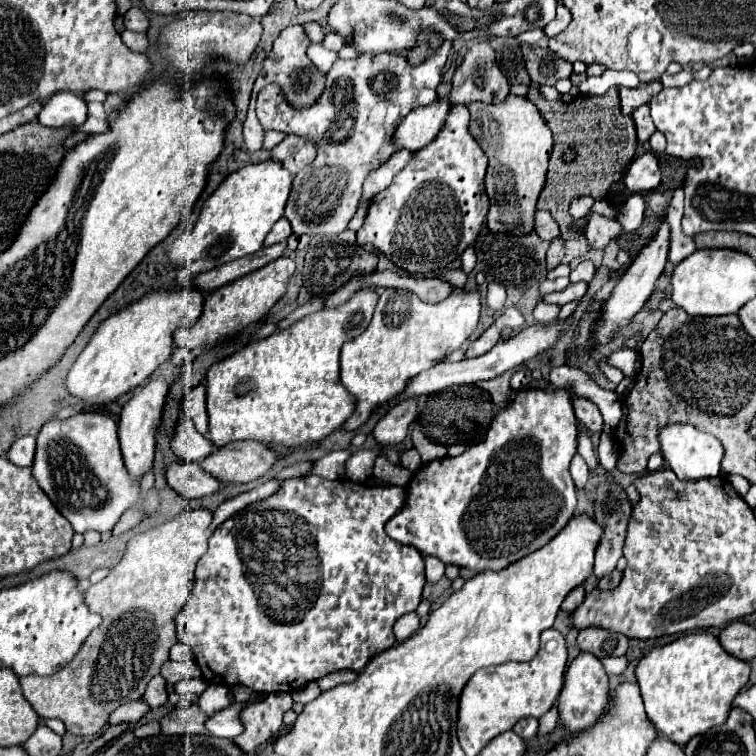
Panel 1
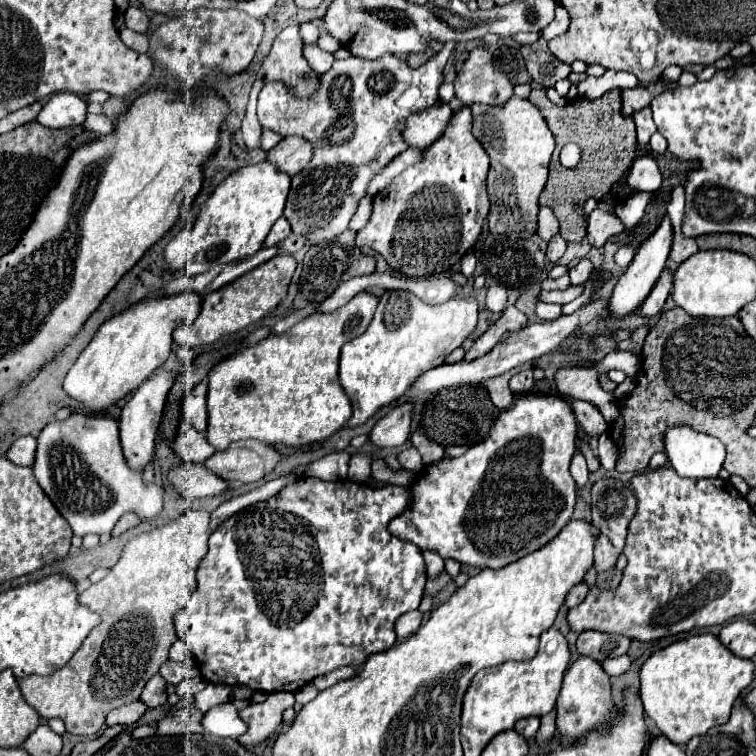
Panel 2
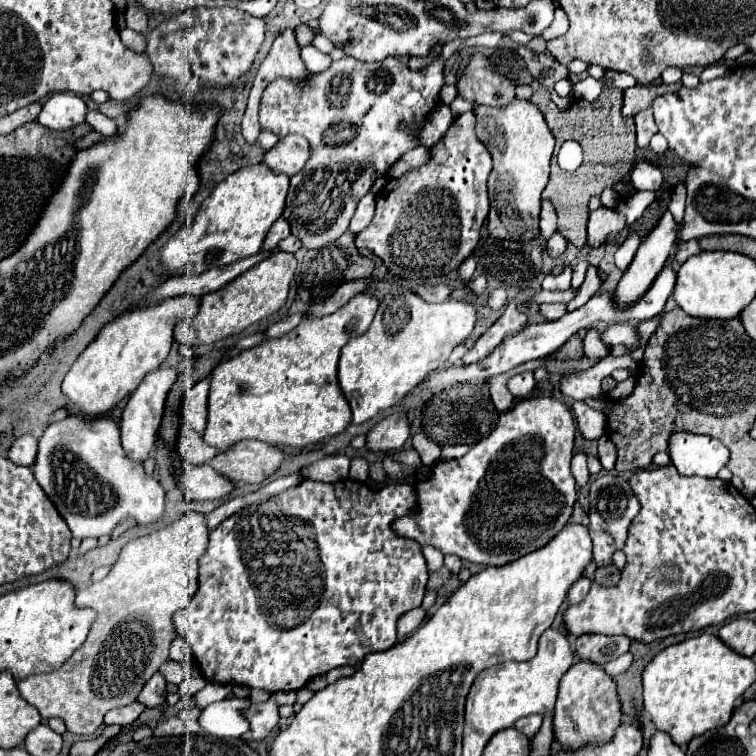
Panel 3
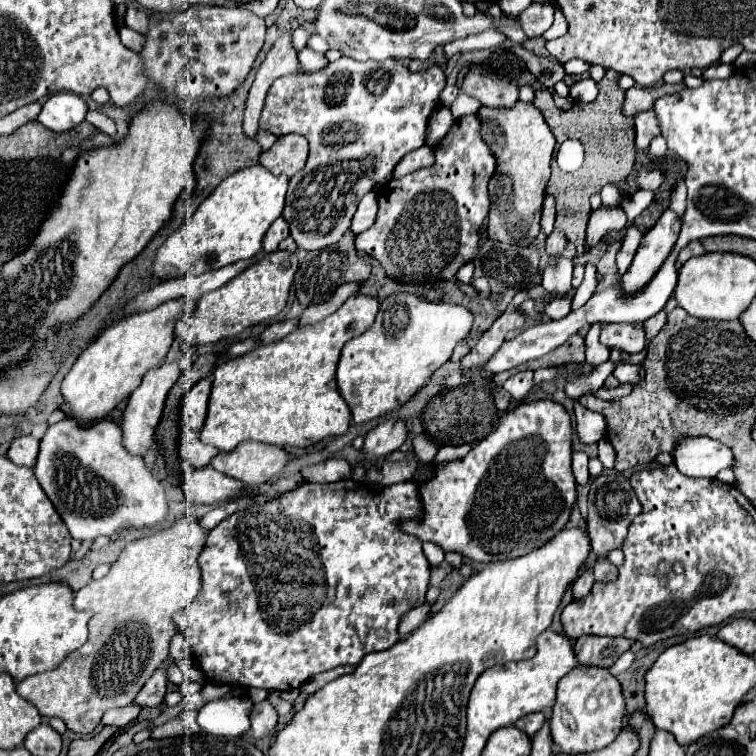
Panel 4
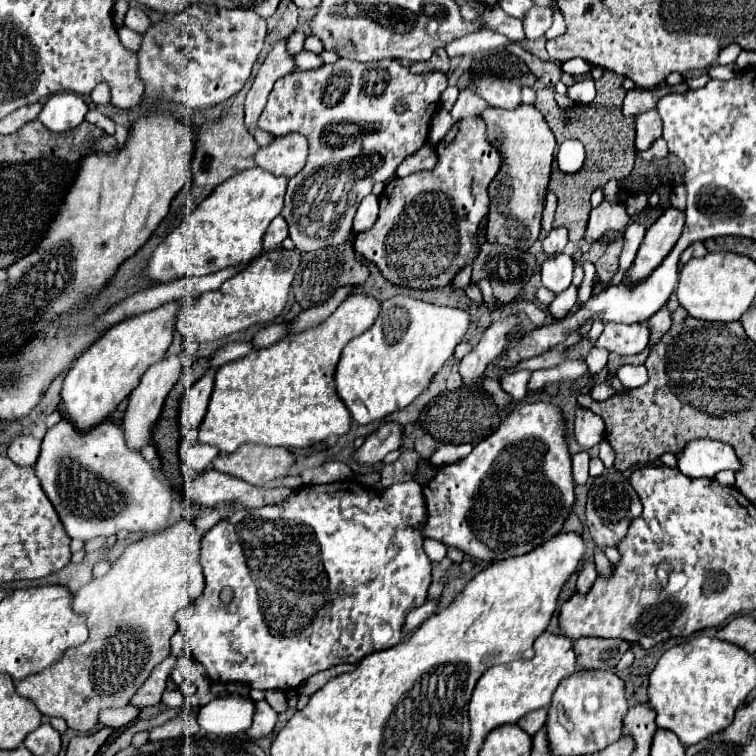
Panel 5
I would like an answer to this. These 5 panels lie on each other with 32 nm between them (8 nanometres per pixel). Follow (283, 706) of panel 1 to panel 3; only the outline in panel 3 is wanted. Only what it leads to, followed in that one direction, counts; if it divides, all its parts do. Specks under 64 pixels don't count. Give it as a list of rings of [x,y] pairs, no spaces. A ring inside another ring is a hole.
[[[274,692],[266,702],[252,704],[248,710],[244,710],[244,718],[250,724],[250,730],[242,736],[244,742],[258,742],[264,740],[280,720],[280,706],[294,704],[296,692]]]

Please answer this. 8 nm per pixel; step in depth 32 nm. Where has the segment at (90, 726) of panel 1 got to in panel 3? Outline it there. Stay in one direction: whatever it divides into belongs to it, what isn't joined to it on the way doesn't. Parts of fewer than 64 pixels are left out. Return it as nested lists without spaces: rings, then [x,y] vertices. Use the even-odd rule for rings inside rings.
[[[186,512],[176,522],[160,530],[154,530],[146,536],[130,540],[122,548],[120,558],[112,566],[108,576],[100,582],[92,582],[88,588],[76,594],[76,606],[92,608],[98,614],[82,648],[76,650],[62,668],[20,680],[18,690],[22,698],[28,704],[32,704],[42,718],[62,718],[68,732],[84,736],[94,734],[102,726],[106,712],[110,712],[112,708],[132,704],[138,698],[144,684],[150,680],[150,676],[156,674],[158,668],[168,660],[168,648],[176,638],[172,616],[180,608],[188,606],[188,602],[196,594],[198,560],[206,552],[208,534],[210,530],[206,526],[206,514]]]

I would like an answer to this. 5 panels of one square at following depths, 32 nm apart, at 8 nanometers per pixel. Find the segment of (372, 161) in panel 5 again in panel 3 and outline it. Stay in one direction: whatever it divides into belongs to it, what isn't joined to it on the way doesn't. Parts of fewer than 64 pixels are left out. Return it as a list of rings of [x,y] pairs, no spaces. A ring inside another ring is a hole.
[[[486,32],[484,36],[474,36],[472,40],[452,40],[446,42],[440,56],[420,70],[410,70],[400,58],[388,56],[380,62],[362,62],[356,58],[342,58],[332,62],[326,72],[314,74],[304,90],[292,80],[274,80],[266,86],[260,100],[260,126],[276,134],[300,134],[310,142],[312,156],[304,170],[290,178],[288,200],[284,208],[284,218],[292,222],[292,234],[296,234],[304,248],[318,248],[318,244],[332,244],[348,230],[348,222],[356,212],[360,198],[370,190],[370,184],[382,176],[398,156],[416,148],[418,144],[410,138],[412,124],[422,120],[440,100],[438,92],[444,86],[444,62],[460,48],[494,48],[500,42],[498,32]]]

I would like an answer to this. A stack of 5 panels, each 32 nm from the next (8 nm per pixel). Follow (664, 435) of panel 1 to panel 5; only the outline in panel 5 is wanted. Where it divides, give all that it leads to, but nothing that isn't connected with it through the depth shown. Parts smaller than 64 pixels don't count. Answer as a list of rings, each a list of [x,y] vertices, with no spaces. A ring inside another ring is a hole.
[[[698,438],[698,440],[690,440],[678,454],[678,470],[690,478],[714,478],[714,472],[720,470],[738,470],[740,468],[740,460],[736,458],[736,454],[732,452],[732,448],[724,442],[716,442],[710,438]]]

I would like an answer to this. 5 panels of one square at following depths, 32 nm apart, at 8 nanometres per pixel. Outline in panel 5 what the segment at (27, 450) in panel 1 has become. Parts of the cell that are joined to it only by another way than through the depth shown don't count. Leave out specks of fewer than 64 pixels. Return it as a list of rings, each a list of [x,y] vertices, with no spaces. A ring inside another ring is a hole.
[[[18,436],[8,448],[8,458],[18,466],[34,466],[38,454],[40,454],[40,440],[34,436]]]

